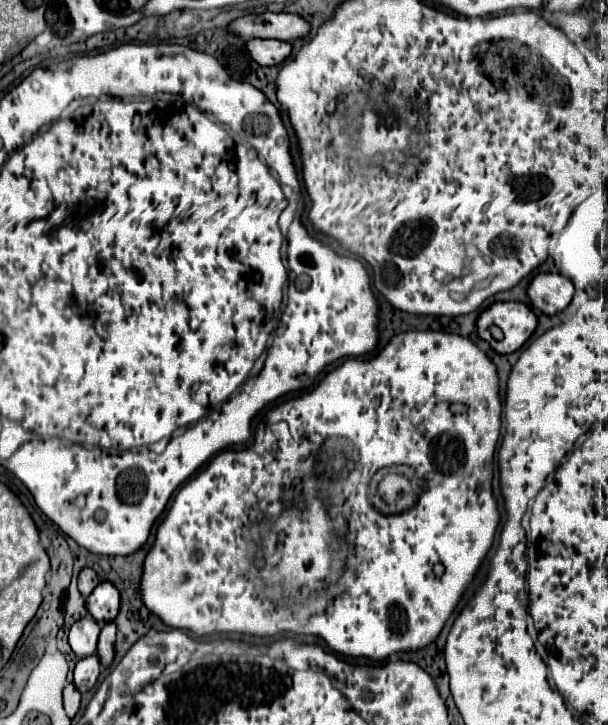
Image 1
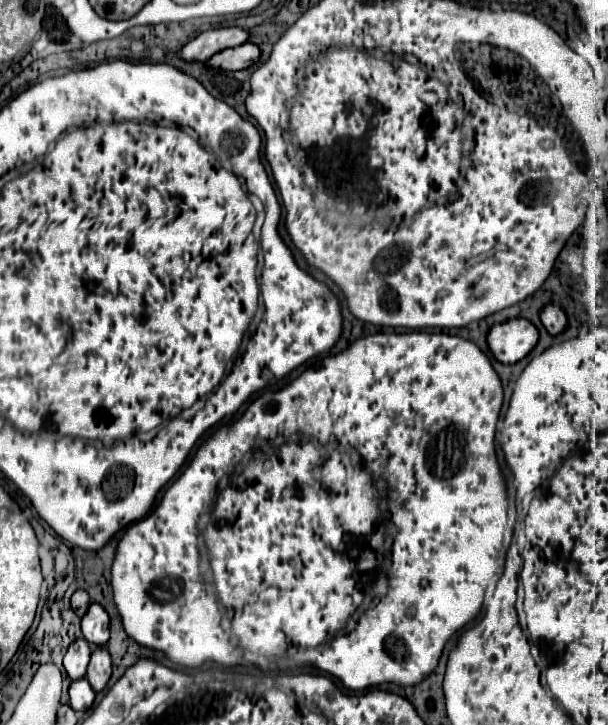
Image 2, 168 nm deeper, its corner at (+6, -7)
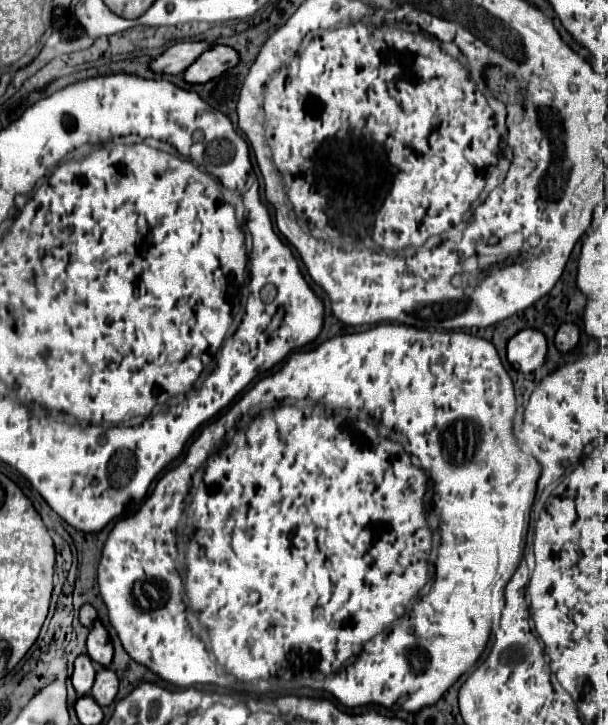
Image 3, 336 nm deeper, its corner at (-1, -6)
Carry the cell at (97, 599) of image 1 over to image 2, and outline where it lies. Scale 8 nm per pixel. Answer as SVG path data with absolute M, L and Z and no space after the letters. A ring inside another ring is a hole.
M92 603L88 613L82 617L84 639L96 647L104 647L108 641L108 633L110 633L108 613L98 603Z

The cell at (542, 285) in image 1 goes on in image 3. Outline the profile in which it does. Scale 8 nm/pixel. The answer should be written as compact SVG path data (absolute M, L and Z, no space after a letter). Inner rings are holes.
M565 322L565 324L559 326L559 330L555 334L555 346L557 346L557 350L567 352L567 350L571 350L577 344L577 340L579 340L579 328L575 324Z

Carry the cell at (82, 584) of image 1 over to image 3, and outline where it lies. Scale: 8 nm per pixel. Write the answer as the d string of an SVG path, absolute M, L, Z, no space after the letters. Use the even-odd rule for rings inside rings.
M83 604L81 610L79 610L79 620L81 620L81 624L87 626L87 628L91 628L91 624L93 624L95 618L97 618L97 610L95 610L91 604Z

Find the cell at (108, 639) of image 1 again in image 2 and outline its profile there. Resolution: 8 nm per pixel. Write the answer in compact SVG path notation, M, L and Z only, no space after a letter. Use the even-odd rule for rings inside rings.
M96 647L94 653L92 653L92 659L90 659L90 665L88 665L86 679L92 685L92 689L98 693L108 685L110 675L112 675L110 655L108 655L108 651L104 647Z

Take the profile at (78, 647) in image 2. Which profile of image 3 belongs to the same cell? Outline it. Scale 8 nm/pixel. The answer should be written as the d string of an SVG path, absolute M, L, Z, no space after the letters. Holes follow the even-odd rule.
M79 654L77 660L75 660L75 670L71 674L71 682L73 682L75 690L77 690L77 696L83 696L83 694L91 692L91 686L93 686L93 680L95 680L95 672L97 672L95 662L91 662L87 658L87 654Z

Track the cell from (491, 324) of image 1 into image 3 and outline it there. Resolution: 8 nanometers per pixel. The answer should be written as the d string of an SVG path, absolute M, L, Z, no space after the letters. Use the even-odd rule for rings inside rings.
M535 328L519 330L507 344L507 360L519 372L533 372L545 360L547 340Z

